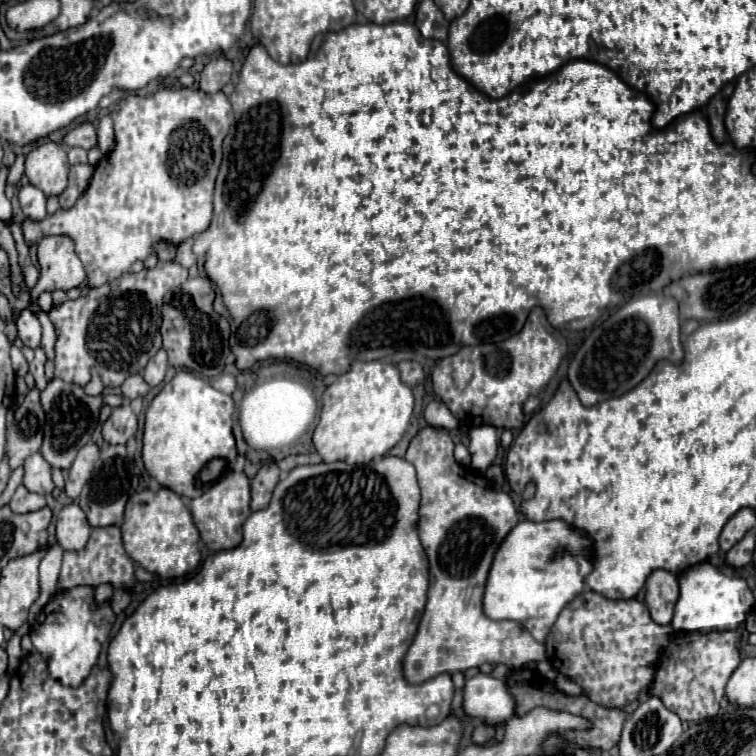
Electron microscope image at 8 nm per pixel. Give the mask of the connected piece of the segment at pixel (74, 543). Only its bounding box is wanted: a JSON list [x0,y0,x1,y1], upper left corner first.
[56,504,90,550]

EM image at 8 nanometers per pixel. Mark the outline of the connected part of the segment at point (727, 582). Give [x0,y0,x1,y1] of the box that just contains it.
[672,564,754,632]

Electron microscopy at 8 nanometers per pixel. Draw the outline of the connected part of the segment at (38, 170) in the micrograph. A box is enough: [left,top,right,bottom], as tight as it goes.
[26,142,68,196]

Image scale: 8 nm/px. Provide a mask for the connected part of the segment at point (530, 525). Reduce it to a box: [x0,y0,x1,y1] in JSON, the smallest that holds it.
[484,520,592,642]

